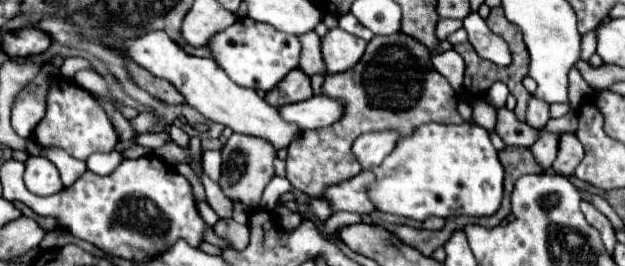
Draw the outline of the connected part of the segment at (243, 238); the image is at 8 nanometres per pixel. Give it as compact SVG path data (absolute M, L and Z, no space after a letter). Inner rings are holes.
M219 220L213 226L213 230L215 230L215 234L219 238L223 238L229 246L233 246L237 250L243 250L249 244L249 230L247 230L247 226L237 224L233 220Z

